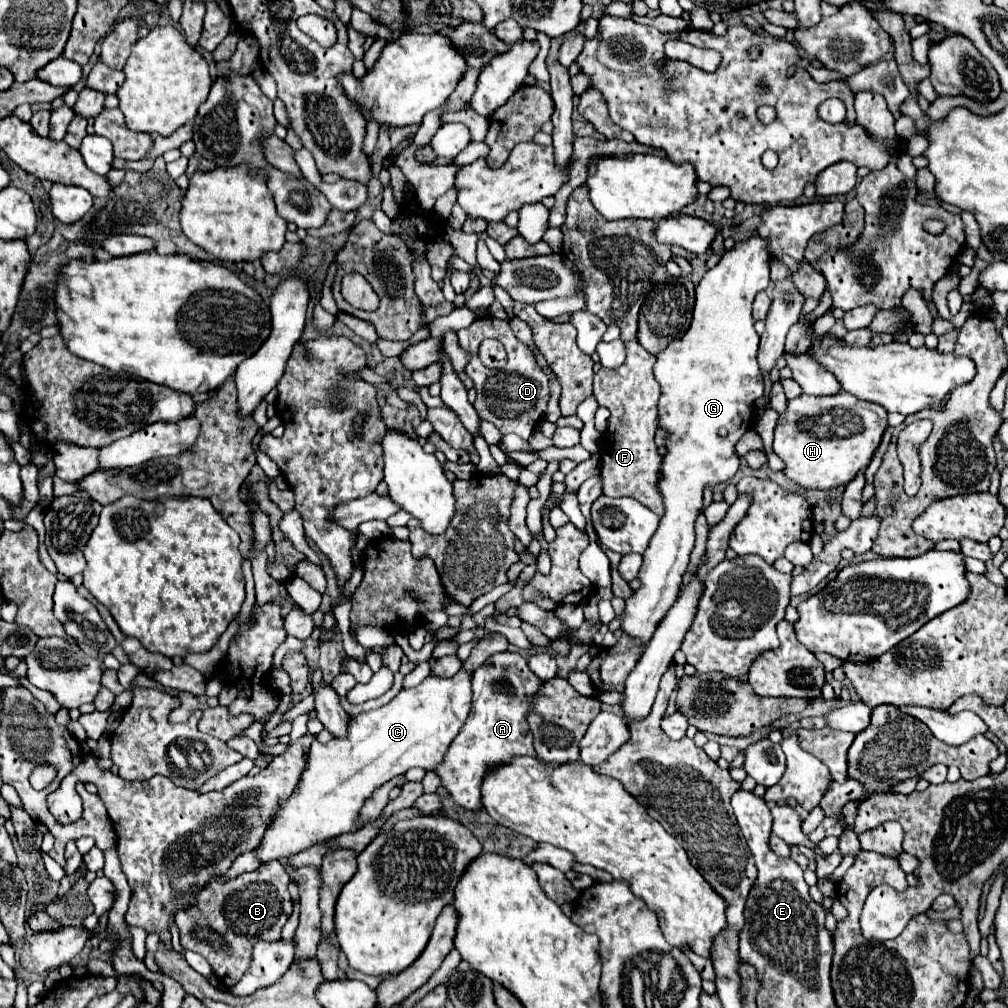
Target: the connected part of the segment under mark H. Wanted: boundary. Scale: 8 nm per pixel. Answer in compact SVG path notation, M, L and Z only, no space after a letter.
M846 391L828 397L800 395L788 401L786 413L778 419L774 453L786 463L784 473L796 485L804 489L834 489L848 485L868 467L886 427L888 413L882 405L860 401Z

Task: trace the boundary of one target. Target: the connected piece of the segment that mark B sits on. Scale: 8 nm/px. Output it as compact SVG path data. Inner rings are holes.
M272 861L272 863L260 865L252 873L238 875L234 881L206 885L200 891L198 899L194 899L194 907L176 913L176 925L180 929L180 943L186 949L196 951L204 959L208 959L220 983L230 989L246 973L254 943L280 939L280 931L292 913L292 899L288 893L288 883L290 883L290 877L286 873L286 867L278 861ZM198 921L208 925L208 929L212 929L216 935L220 935L224 945L228 945L228 951L214 949L210 941L194 939L196 937L194 929Z

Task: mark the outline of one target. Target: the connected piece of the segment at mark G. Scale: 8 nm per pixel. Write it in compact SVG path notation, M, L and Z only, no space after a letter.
M754 235L744 243L736 243L732 251L726 251L720 263L712 267L696 287L696 305L690 329L680 339L670 341L670 345L656 355L654 377L662 391L658 401L658 427L668 433L664 443L666 453L658 471L658 491L662 495L664 515L660 519L658 531L654 533L648 549L644 551L644 563L638 571L640 587L632 593L630 599L626 599L626 609L622 611L622 615L610 623L610 631L624 631L632 639L636 639L636 645L640 647L646 647L658 623L666 617L666 613L678 599L682 577L688 571L690 553L694 549L694 521L702 511L704 489L726 483L736 475L740 467L740 457L734 445L756 423L754 401L764 395L764 383L762 371L756 361L760 337L754 329L752 301L758 291L764 291L770 285L768 261L768 241L760 235Z

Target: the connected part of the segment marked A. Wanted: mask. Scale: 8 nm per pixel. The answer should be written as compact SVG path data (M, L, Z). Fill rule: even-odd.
M496 653L478 667L472 675L472 709L462 727L462 731L452 741L444 761L434 769L440 777L440 785L456 801L456 805L478 811L480 803L480 785L490 769L510 763L518 755L536 757L532 747L530 727L526 715L530 713L530 699L542 689L542 679L538 679L530 669L526 659L520 653Z

